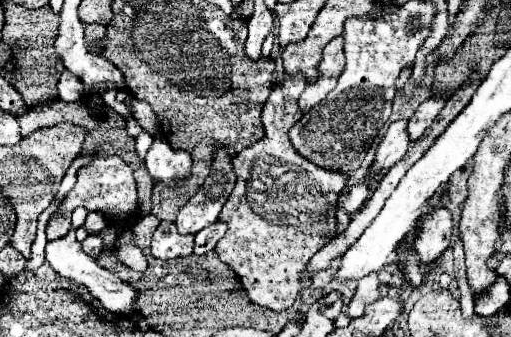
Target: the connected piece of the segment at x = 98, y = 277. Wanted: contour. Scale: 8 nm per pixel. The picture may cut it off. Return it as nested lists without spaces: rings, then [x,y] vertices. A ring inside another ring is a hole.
[[[83,207],[75,209],[73,211],[73,227],[71,231],[65,235],[65,237],[49,241],[46,245],[45,259],[61,277],[67,277],[67,279],[73,279],[75,283],[81,283],[89,289],[89,293],[101,301],[101,305],[111,311],[111,313],[129,313],[133,311],[133,299],[135,299],[135,289],[127,283],[123,283],[119,277],[115,277],[113,273],[109,273],[107,269],[99,267],[97,261],[93,257],[89,257],[83,249],[81,249],[81,243],[75,239],[75,229],[79,225],[85,223],[85,217],[87,217],[87,211]]]

